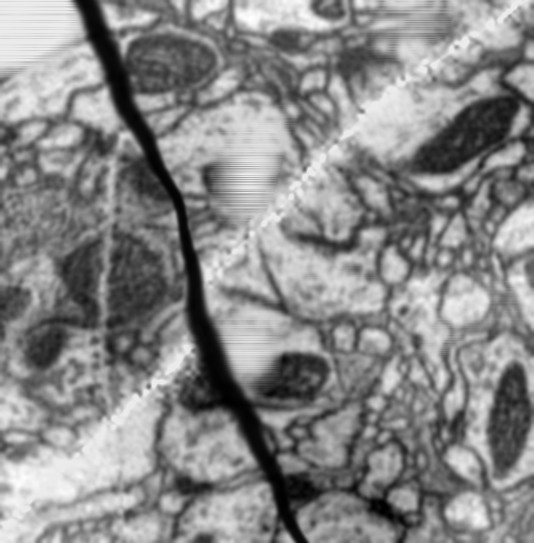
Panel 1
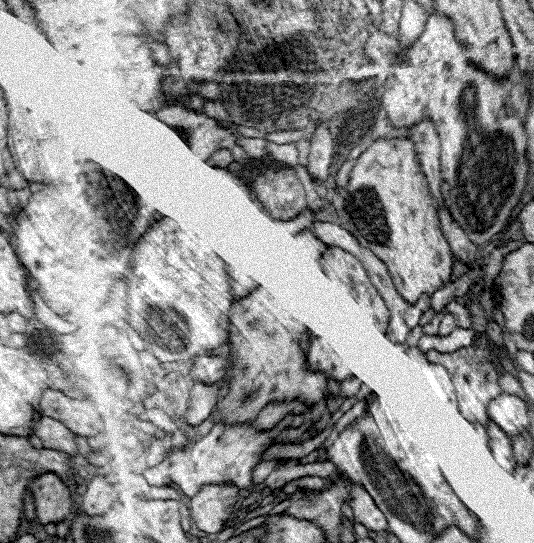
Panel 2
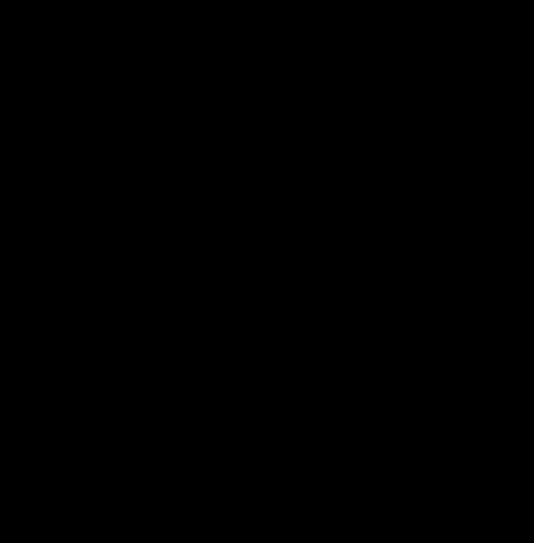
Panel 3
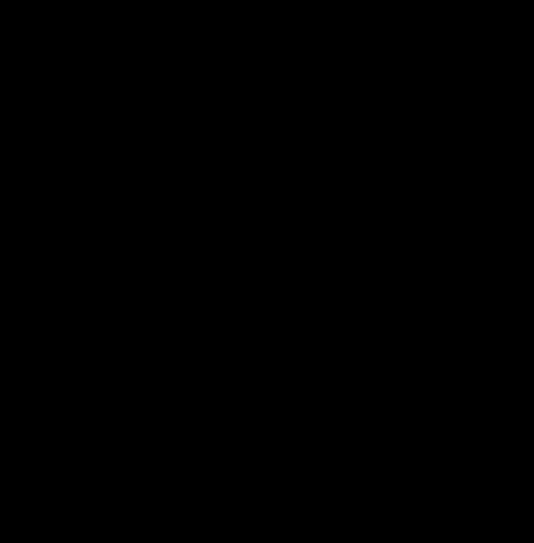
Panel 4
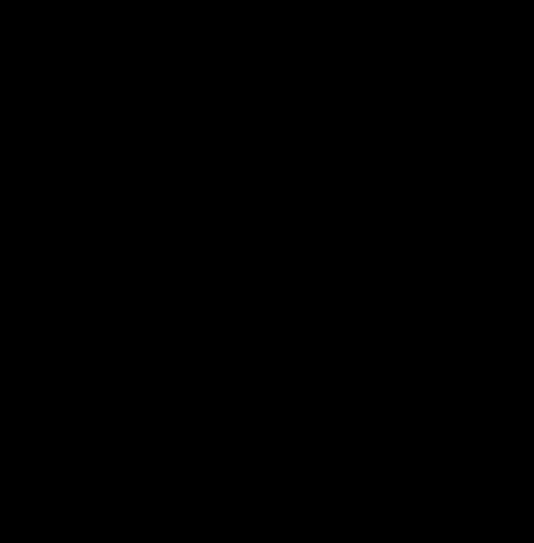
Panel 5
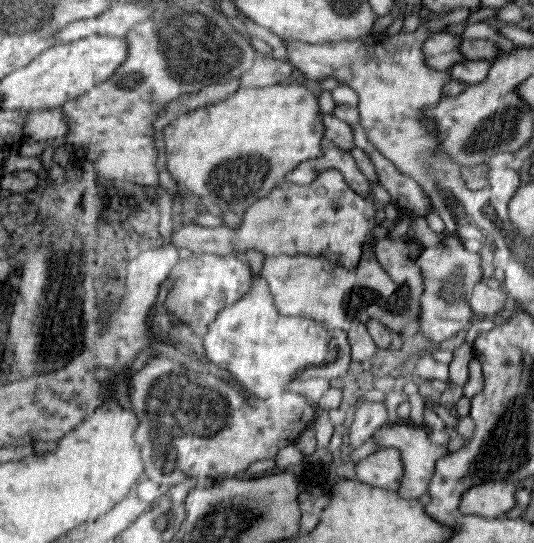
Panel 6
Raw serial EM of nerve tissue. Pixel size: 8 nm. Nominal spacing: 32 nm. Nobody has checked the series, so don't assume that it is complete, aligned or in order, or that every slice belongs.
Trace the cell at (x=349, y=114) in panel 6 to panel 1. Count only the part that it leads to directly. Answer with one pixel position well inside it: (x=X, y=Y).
(x=322, y=102)

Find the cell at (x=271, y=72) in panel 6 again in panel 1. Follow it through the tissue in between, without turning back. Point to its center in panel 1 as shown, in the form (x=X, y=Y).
(x=229, y=81)

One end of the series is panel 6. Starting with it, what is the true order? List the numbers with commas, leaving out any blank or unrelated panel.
6, 2, 1

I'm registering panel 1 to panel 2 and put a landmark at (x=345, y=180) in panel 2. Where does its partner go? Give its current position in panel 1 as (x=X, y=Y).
(x=200, y=199)

